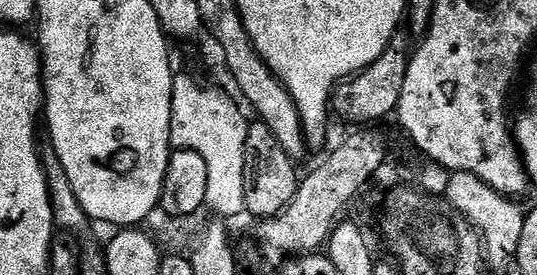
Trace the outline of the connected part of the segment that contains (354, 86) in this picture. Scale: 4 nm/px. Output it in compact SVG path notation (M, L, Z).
M397 34L392 38L390 46L365 70L356 72L354 76L336 84L335 91L331 93L330 111L335 112L343 120L355 124L351 126L375 126L378 120L386 116L396 115L399 103L401 102L401 90L405 90L405 74L409 70L409 62L412 53L407 52L408 37Z

